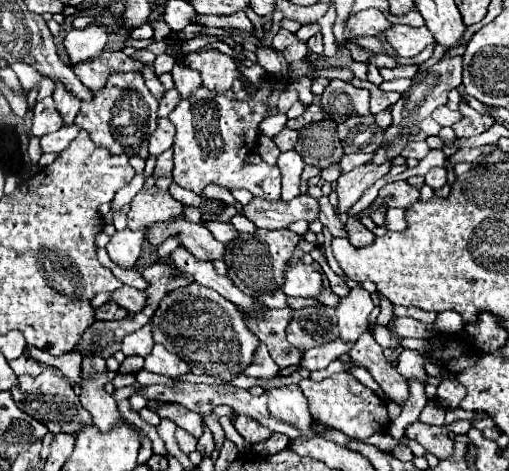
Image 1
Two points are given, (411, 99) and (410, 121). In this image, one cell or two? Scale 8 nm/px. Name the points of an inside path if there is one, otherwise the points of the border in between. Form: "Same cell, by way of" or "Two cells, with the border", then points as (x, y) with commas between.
Same cell, by way of (410, 110)

